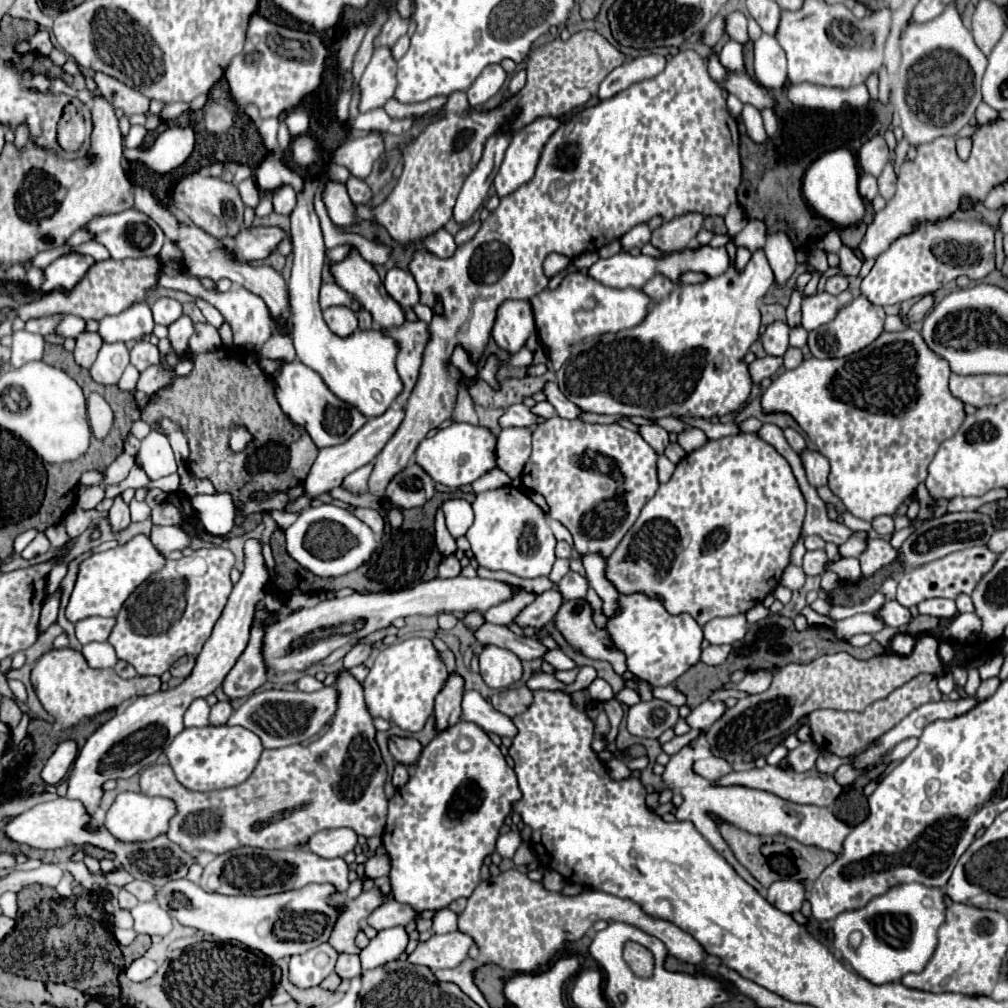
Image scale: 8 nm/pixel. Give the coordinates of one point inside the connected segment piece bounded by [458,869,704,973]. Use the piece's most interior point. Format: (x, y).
(516, 923)

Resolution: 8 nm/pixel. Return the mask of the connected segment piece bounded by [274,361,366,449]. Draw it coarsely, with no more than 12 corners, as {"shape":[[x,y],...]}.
{"shape":[[300,361],[274,381],[282,411],[318,449],[366,423]]}

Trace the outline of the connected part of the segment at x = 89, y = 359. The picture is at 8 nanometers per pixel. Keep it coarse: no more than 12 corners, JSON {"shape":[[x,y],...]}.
{"shape":[[98,333],[76,339],[74,359],[90,369],[102,339]]}

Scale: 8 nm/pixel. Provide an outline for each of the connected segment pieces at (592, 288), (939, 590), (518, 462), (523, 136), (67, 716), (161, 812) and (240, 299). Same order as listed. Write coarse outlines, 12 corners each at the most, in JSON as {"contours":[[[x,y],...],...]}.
{"contours":[[[584,273],[530,299],[558,371],[586,337],[638,325],[650,299]],[[988,545],[904,571],[896,601],[972,595],[1000,555]],[[502,429],[498,469],[518,483],[532,449],[532,429]],[[540,117],[514,133],[494,179],[498,197],[534,177],[542,147],[558,129]],[[52,649],[32,685],[56,723],[80,723],[160,677],[122,679],[80,651]],[[120,793],[104,827],[116,839],[148,841],[168,831],[176,803]],[[160,271],[159,286],[214,305],[234,345],[258,351],[274,333],[266,303],[248,289],[205,289],[187,273]]]}

